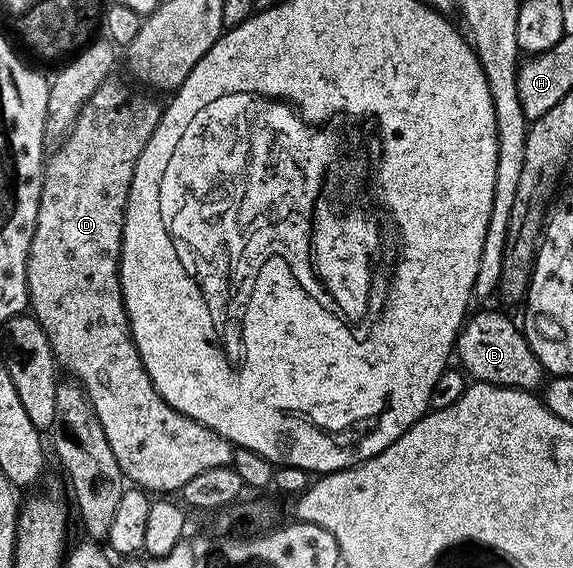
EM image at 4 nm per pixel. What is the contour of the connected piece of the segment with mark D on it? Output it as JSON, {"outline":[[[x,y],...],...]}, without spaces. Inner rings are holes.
{"outline":[[[111,76],[100,88],[87,100],[85,107],[79,112],[75,120],[72,132],[66,136],[65,141],[56,147],[53,155],[48,155],[43,166],[43,177],[41,180],[41,199],[39,200],[39,216],[35,224],[35,236],[31,240],[31,248],[27,256],[27,288],[29,289],[29,306],[34,318],[47,332],[47,340],[53,349],[53,355],[57,357],[58,367],[65,370],[66,375],[72,376],[81,383],[85,390],[85,395],[89,398],[91,408],[95,408],[95,416],[99,418],[99,424],[103,424],[103,432],[107,436],[107,444],[111,444],[111,452],[115,452],[115,460],[119,460],[119,468],[123,468],[126,479],[134,487],[140,487],[146,492],[152,492],[157,496],[169,496],[174,492],[180,492],[183,484],[188,484],[194,476],[199,476],[203,472],[208,472],[210,468],[223,468],[232,466],[233,451],[235,449],[232,442],[227,441],[219,432],[191,420],[183,412],[171,408],[163,396],[159,396],[157,389],[151,384],[151,376],[147,376],[147,368],[137,351],[137,345],[133,339],[133,333],[129,327],[129,313],[125,311],[125,301],[121,295],[121,237],[123,236],[123,224],[125,223],[125,205],[127,196],[131,188],[131,180],[135,172],[135,164],[147,148],[147,140],[155,132],[155,128],[161,119],[162,103],[157,103],[152,98],[152,93],[138,88],[136,85],[128,86],[125,82],[120,82],[117,76]]]}

